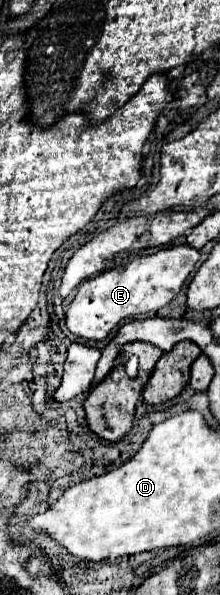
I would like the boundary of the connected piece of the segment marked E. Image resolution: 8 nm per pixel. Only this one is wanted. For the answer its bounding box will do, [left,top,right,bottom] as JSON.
[66,244,200,340]

